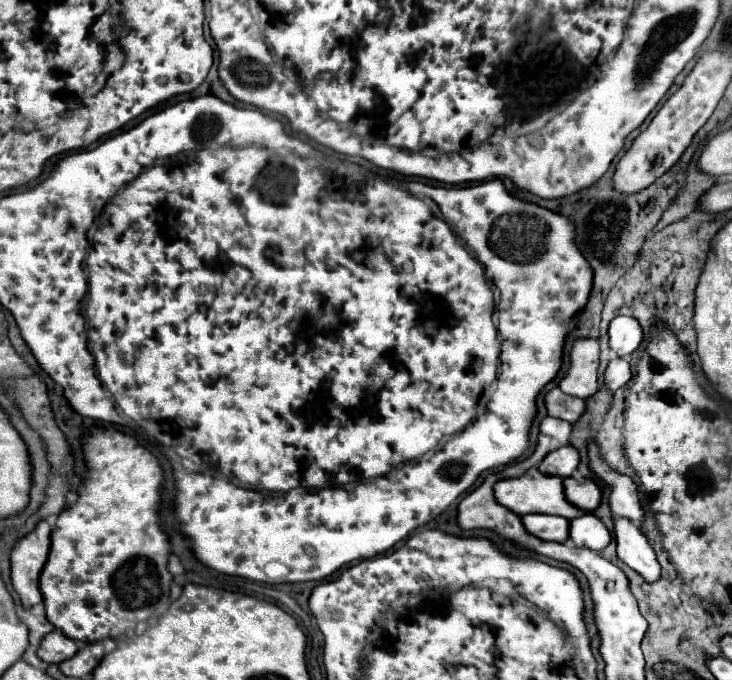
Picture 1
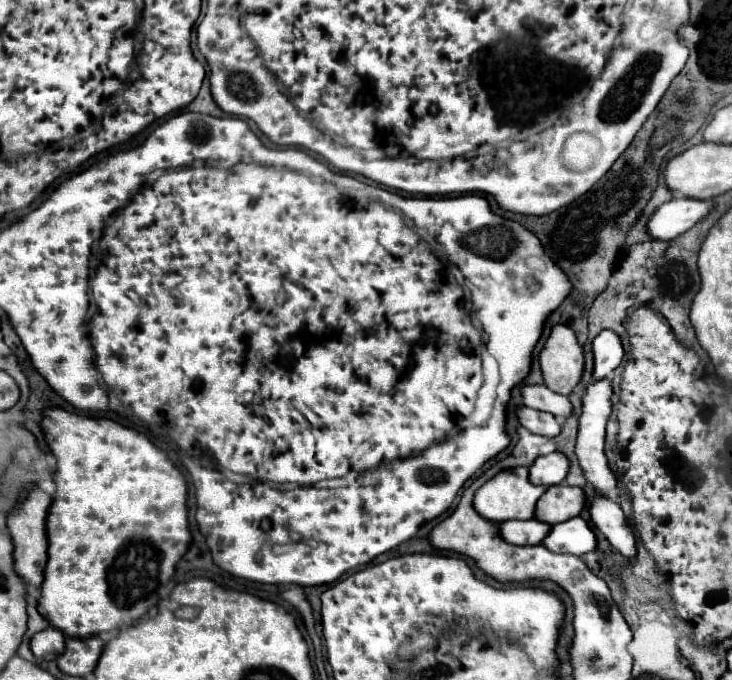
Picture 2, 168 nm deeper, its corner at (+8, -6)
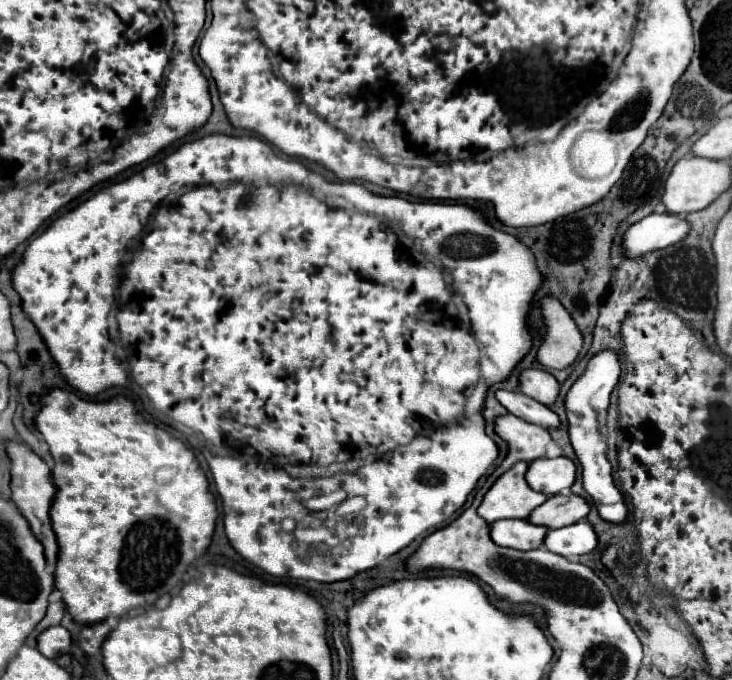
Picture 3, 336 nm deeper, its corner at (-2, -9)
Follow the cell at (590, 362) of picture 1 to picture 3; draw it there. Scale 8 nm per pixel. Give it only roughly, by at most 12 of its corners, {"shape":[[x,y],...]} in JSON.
{"shape":[[554,297],[542,299],[544,339],[538,361],[572,367],[584,343]]}

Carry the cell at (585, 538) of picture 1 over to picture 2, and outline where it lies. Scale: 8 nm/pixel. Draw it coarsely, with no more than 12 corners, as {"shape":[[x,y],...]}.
{"shape":[[580,516],[550,526],[542,544],[550,552],[582,556],[596,536]]}

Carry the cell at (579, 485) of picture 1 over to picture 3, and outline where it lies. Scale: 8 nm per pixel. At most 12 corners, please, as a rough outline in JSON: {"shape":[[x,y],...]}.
{"shape":[[552,495],[528,521],[558,529],[584,519],[584,497]]}

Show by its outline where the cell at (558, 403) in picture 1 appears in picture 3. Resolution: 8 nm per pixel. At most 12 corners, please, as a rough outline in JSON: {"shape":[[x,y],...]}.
{"shape":[[542,369],[520,373],[520,393],[550,407],[560,383]]}

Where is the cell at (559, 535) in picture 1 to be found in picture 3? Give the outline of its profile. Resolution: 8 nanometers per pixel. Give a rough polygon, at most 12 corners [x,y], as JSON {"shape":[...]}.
{"shape":[[494,521],[496,545],[538,549],[546,527],[530,521]]}

